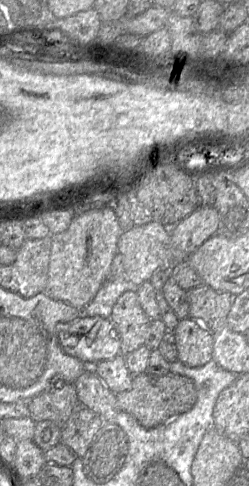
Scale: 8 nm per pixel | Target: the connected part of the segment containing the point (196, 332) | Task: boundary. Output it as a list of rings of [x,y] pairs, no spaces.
[[[186,317],[173,331],[178,360],[188,367],[201,367],[213,360],[214,334],[202,324]]]

